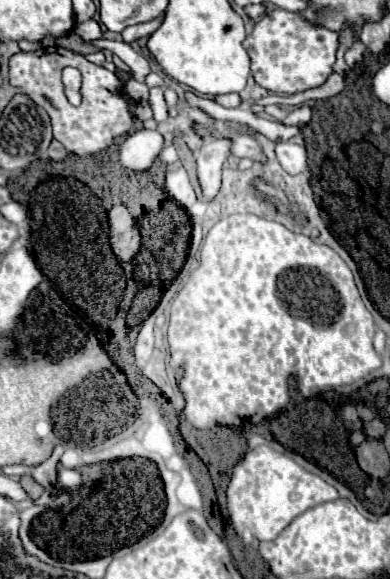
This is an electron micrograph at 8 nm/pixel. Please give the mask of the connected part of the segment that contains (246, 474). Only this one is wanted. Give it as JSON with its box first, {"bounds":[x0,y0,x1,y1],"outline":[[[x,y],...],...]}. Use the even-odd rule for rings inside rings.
{"bounds":[226,445,338,541],"outline":[[[258,445],[234,465],[226,497],[230,521],[238,535],[248,529],[258,541],[270,541],[306,509],[326,501],[336,501],[338,491],[318,475],[304,471],[296,461],[282,455],[272,445]]]}

